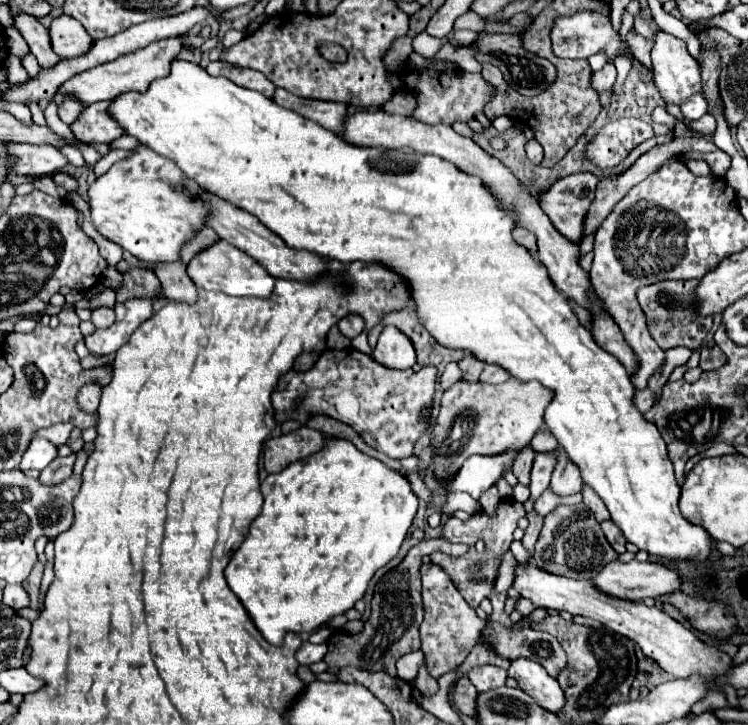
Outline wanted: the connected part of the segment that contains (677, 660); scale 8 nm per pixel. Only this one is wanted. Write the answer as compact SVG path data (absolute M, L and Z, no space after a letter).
M517 562L513 588L519 592L521 598L531 600L535 606L551 608L557 612L565 610L571 614L581 614L605 624L617 634L627 636L629 640L639 644L645 656L655 660L673 678L687 678L695 672L703 674L705 678L715 678L717 674L725 674L731 668L731 658L725 652L701 642L691 630L687 630L683 624L667 616L659 606L647 606L643 602L627 602L627 600L611 598L599 592L589 580L559 578L557 574L547 574L545 570L539 570L533 564Z

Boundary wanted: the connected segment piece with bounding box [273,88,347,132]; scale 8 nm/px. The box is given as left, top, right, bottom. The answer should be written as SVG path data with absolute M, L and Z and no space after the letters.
M277 88L273 94L273 102L293 110L297 114L301 114L307 120L313 120L315 124L327 128L327 130L341 130L343 118L345 118L345 110L347 106L343 102L323 102L323 100L307 100L307 98L299 98L283 88Z

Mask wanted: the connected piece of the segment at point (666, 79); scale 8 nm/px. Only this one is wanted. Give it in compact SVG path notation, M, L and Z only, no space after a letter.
M659 32L657 38L655 38L655 46L651 50L651 58L653 58L653 82L655 82L659 96L665 100L665 104L681 106L693 94L703 92L703 82L699 78L699 64L687 52L687 46L685 46L683 40L675 38L671 34Z

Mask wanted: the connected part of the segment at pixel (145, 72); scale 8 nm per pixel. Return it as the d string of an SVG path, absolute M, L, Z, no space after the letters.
M167 38L163 42L153 42L151 46L137 50L135 54L125 54L123 58L117 58L115 62L107 62L103 66L85 70L83 74L75 74L67 82L63 82L63 86L59 86L59 90L53 96L53 102L59 106L59 102L63 102L63 98L75 98L75 100L83 102L85 106L89 106L93 102L113 100L115 96L119 96L123 92L131 92L131 90L143 92L155 78L163 78L169 74L171 58L177 58L179 50L181 50L181 38Z

